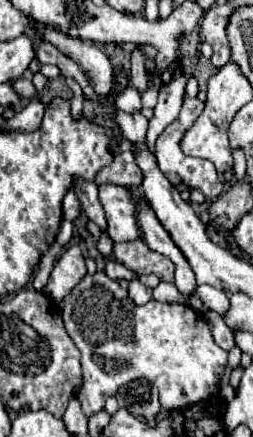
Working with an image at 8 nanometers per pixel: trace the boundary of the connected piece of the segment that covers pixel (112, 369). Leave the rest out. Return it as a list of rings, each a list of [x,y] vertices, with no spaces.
[[[103,271],[85,275],[57,305],[67,333],[81,351],[83,381],[77,397],[87,417],[101,411],[105,399],[115,395],[121,385],[139,377],[147,377],[157,385],[161,407],[167,411],[189,407],[219,391],[219,381],[227,367],[227,351],[213,341],[205,317],[189,305],[151,299],[139,307]]]

